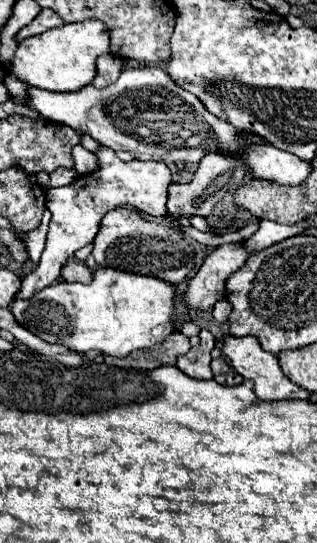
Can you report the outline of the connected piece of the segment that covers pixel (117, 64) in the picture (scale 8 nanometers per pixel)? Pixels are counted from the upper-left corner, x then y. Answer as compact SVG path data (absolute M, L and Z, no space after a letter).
M105 54L101 58L97 58L97 76L93 80L95 88L107 88L109 84L115 84L119 74L121 74L121 66L123 60L113 56L113 54Z

